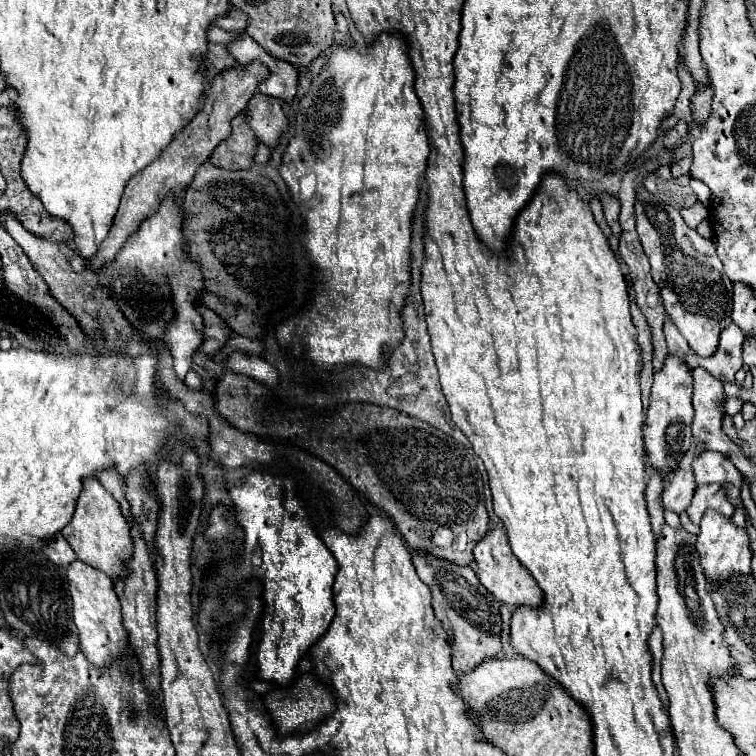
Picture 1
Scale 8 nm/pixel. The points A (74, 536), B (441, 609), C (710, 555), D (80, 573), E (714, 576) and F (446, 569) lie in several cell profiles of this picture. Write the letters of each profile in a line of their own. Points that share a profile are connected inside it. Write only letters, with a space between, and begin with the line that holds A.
A
B F
C E
D

